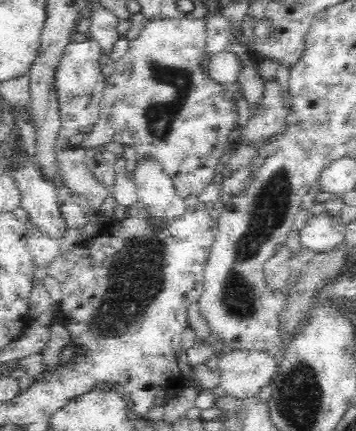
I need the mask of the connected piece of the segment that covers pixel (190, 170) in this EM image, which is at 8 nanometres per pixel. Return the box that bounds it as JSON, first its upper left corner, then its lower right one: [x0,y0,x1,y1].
[78,17,238,199]

